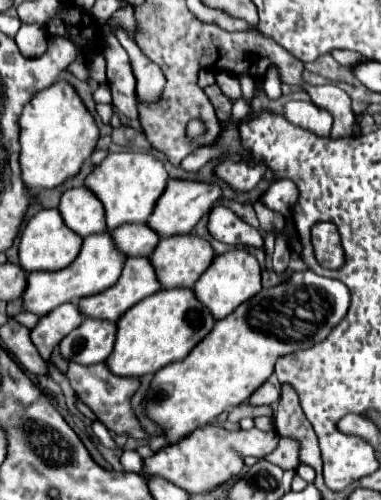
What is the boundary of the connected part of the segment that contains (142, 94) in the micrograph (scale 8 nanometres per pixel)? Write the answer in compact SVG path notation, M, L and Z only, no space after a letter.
M117 30L115 36L121 42L121 46L127 50L131 60L131 68L137 80L137 102L155 104L163 94L163 86L165 86L165 76L161 68L155 62L151 62L123 30Z

